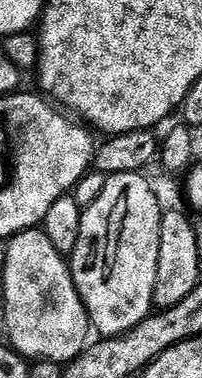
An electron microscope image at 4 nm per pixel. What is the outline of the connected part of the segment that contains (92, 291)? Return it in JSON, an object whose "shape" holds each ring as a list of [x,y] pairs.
{"shape":[[[101,200],[87,205],[97,208],[97,228],[101,231],[101,240],[97,240],[93,231],[93,212],[85,208],[81,214],[79,226],[79,242],[71,254],[71,271],[77,292],[85,303],[85,311],[89,314],[92,331],[98,337],[114,338],[129,334],[139,327],[154,311],[153,295],[156,290],[156,274],[159,270],[160,224],[162,211],[159,202],[156,204],[129,204],[129,212],[121,212],[121,216],[129,216],[129,232],[149,232],[149,240],[141,236],[141,240],[133,240],[133,248],[129,252],[105,252],[105,212],[101,212]]]}

